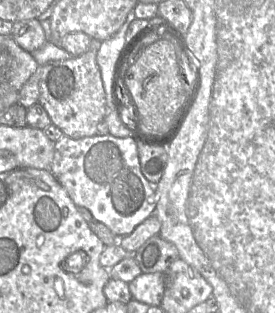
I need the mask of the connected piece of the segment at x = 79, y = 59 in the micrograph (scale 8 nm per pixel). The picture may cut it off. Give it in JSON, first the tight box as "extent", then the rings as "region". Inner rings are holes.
{"extent":[33,38,107,139],"region":[[[92,38],[84,54],[71,59],[49,61],[39,65],[33,74],[39,79],[39,103],[52,124],[72,139],[97,135],[97,126],[107,114],[106,94],[96,58],[101,42]]]}

